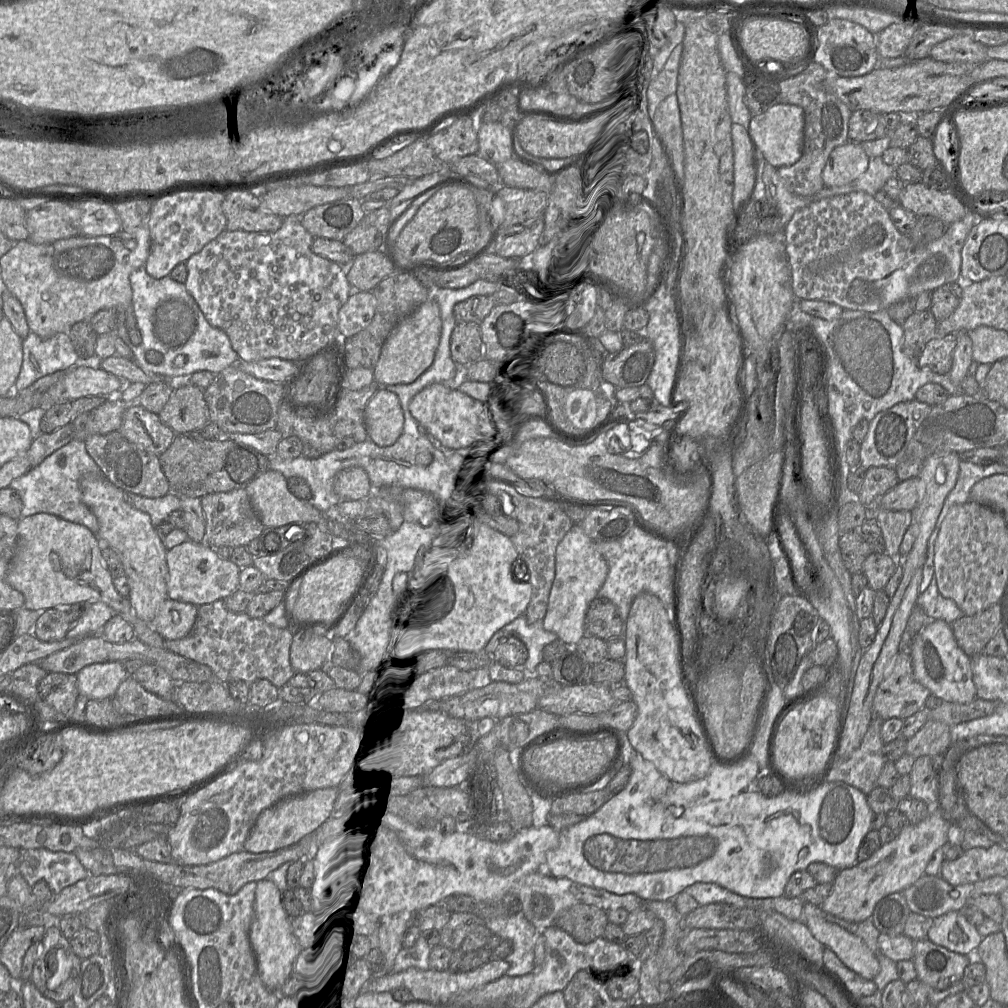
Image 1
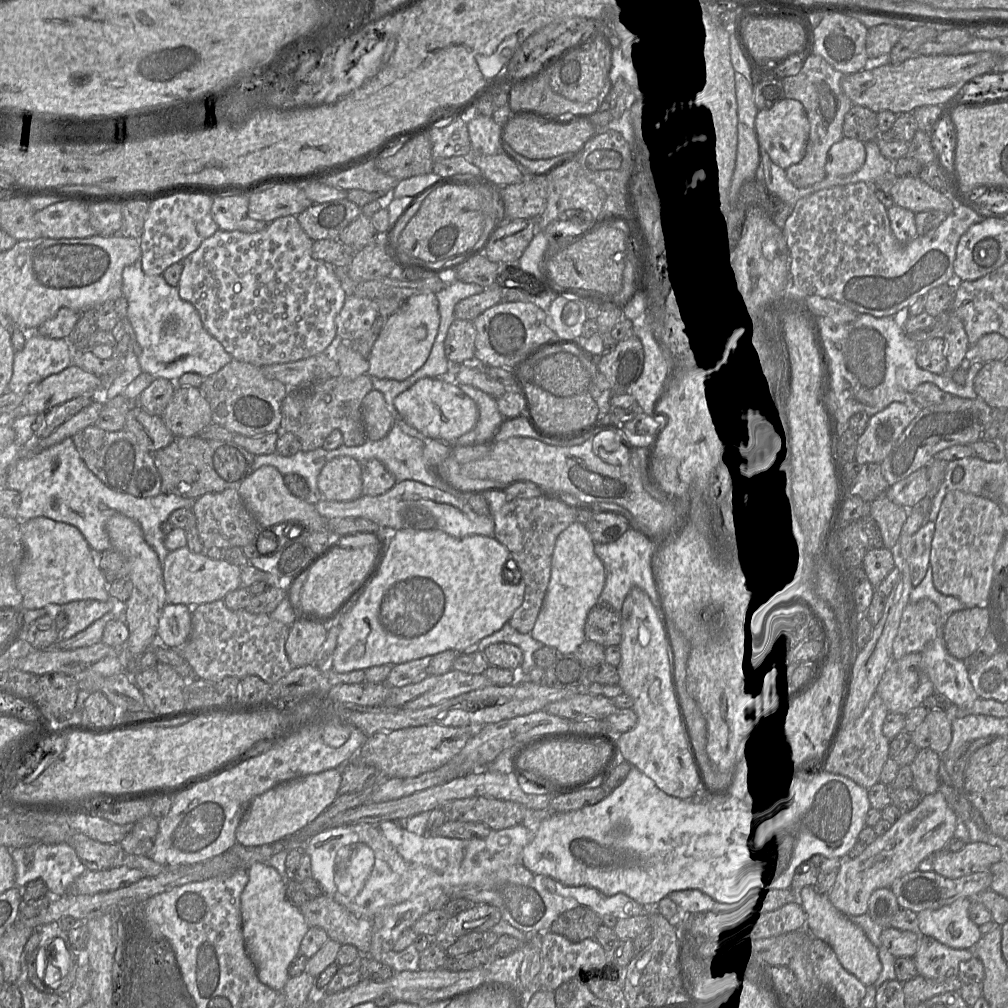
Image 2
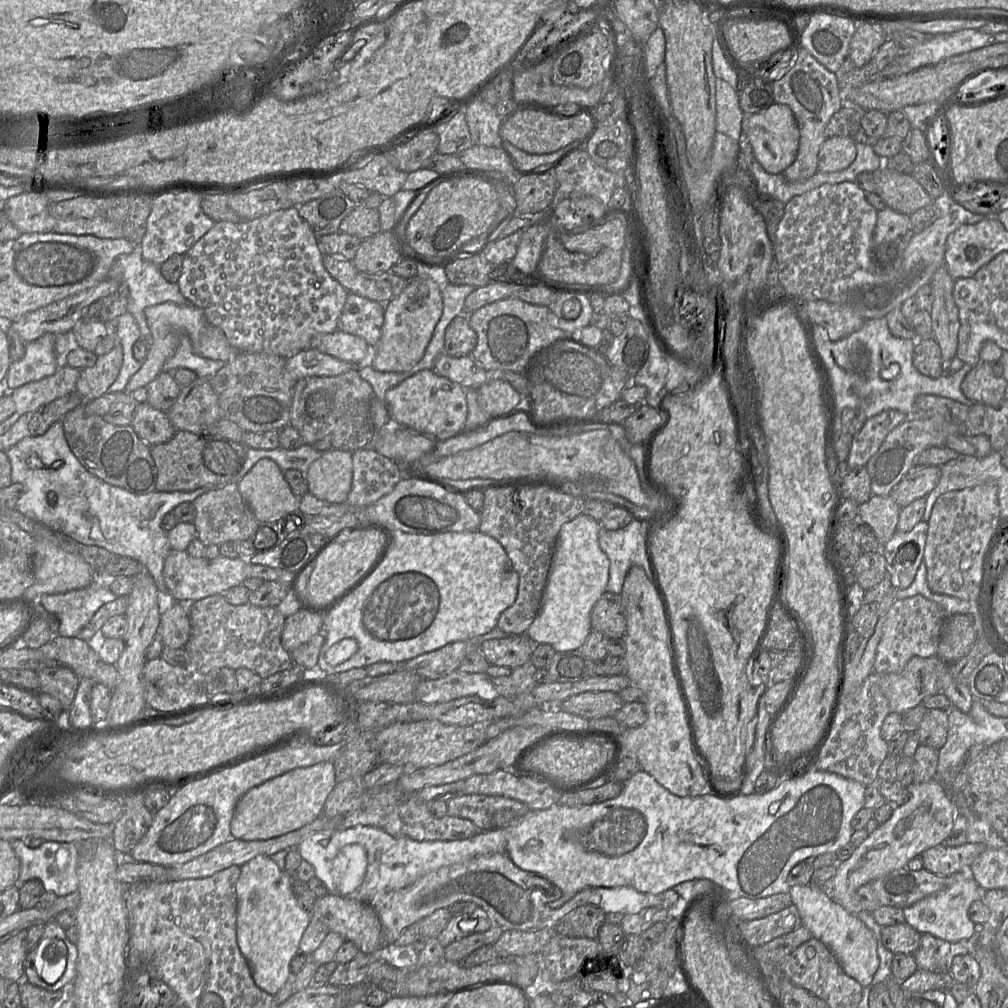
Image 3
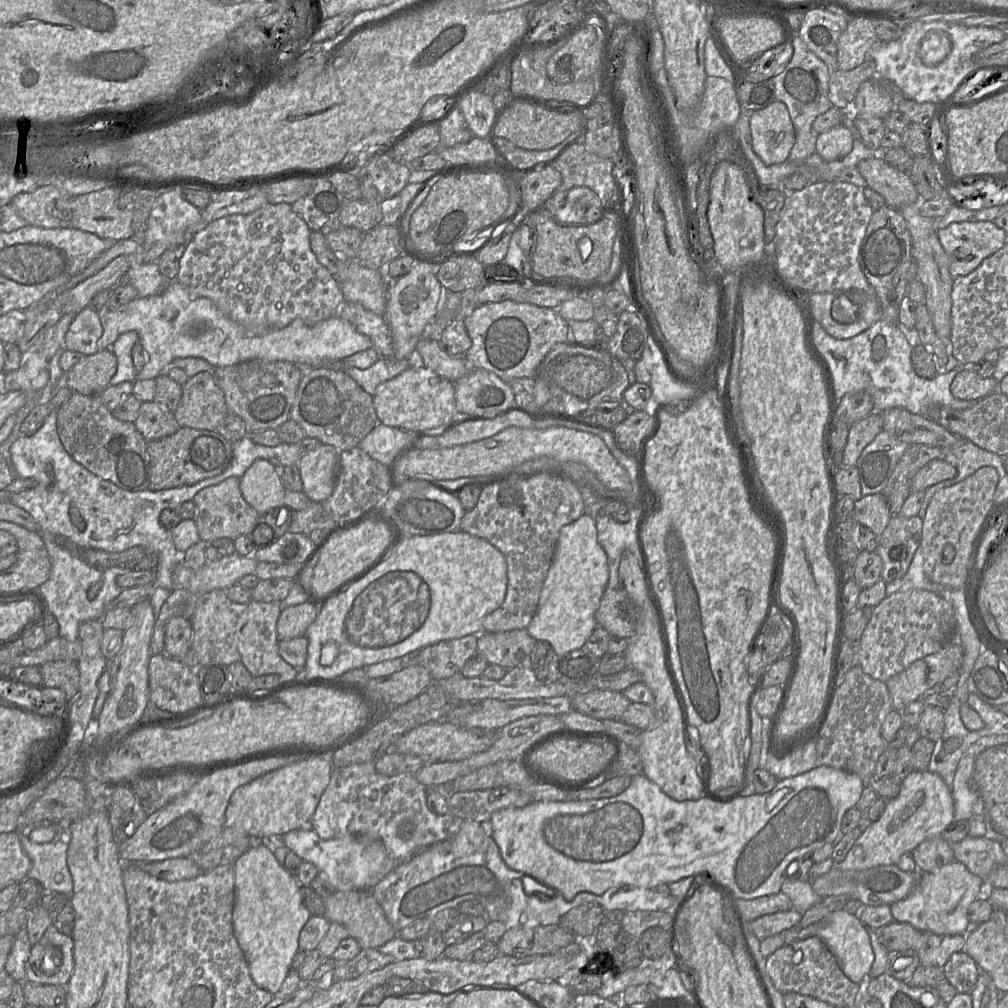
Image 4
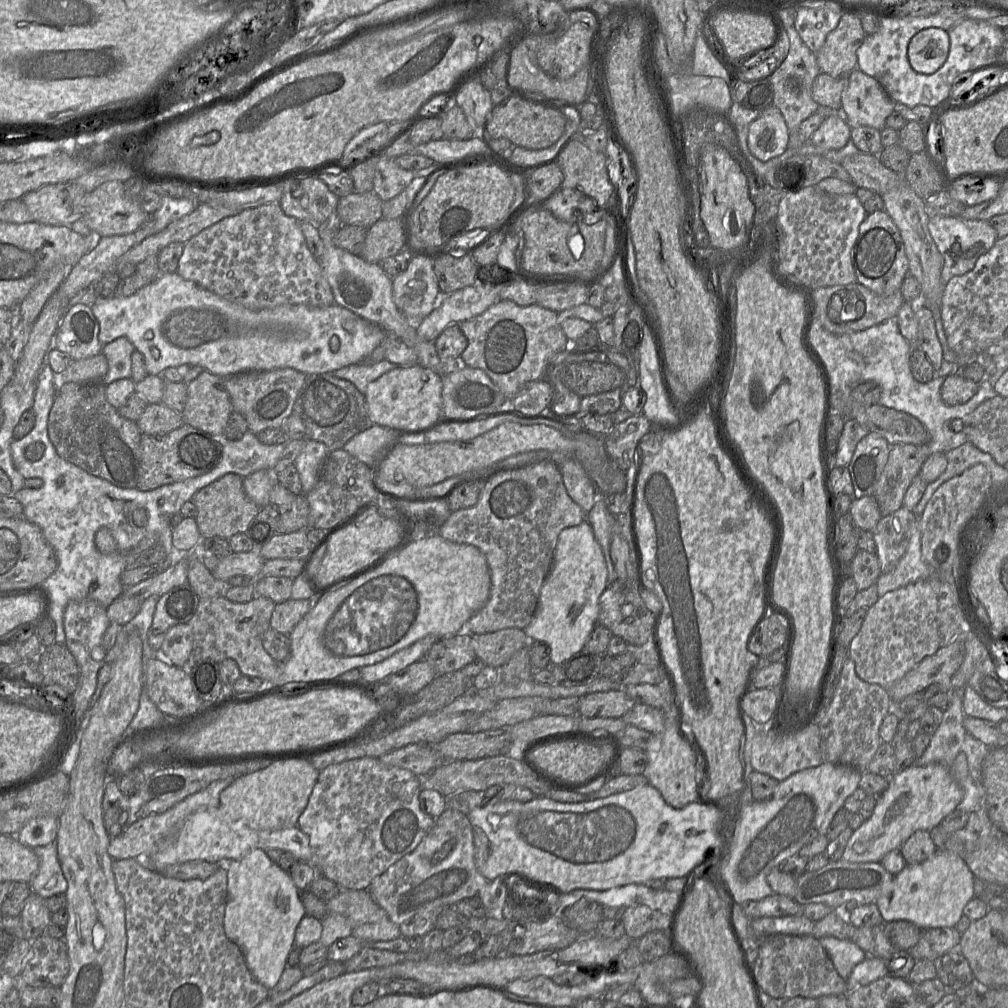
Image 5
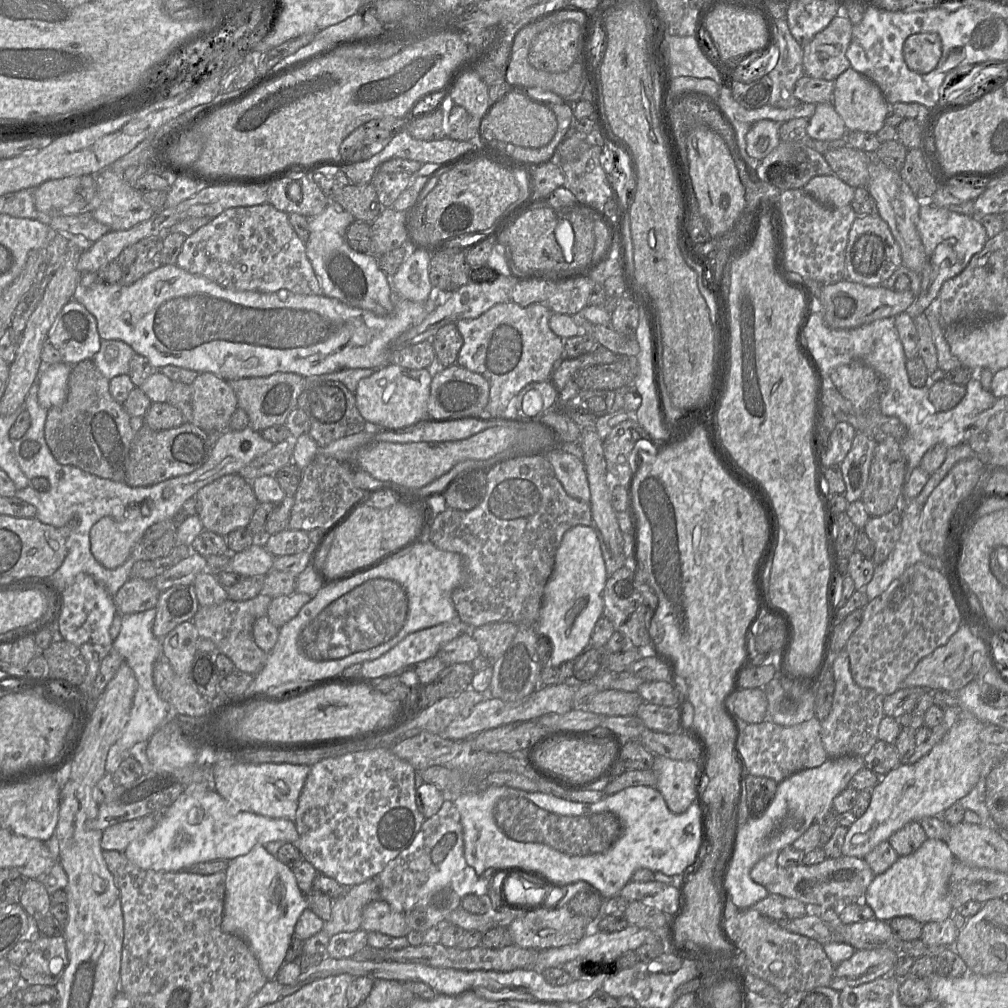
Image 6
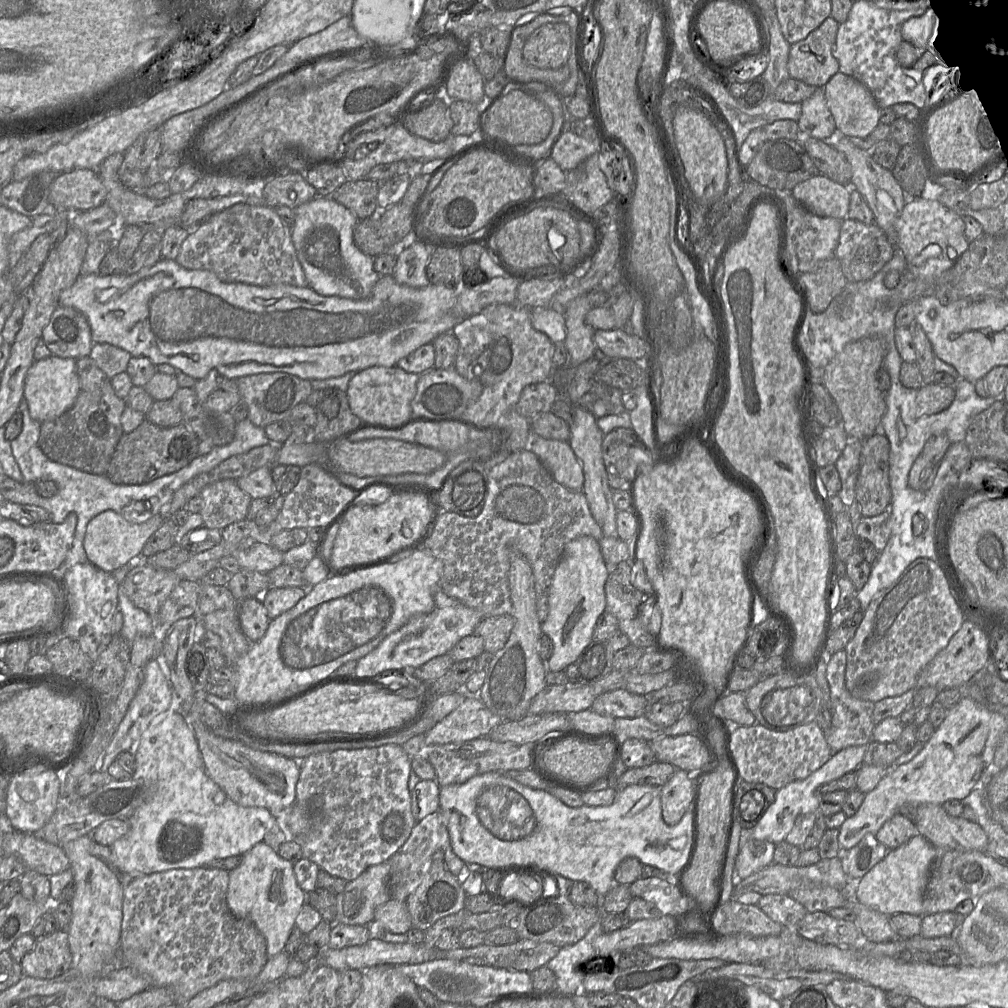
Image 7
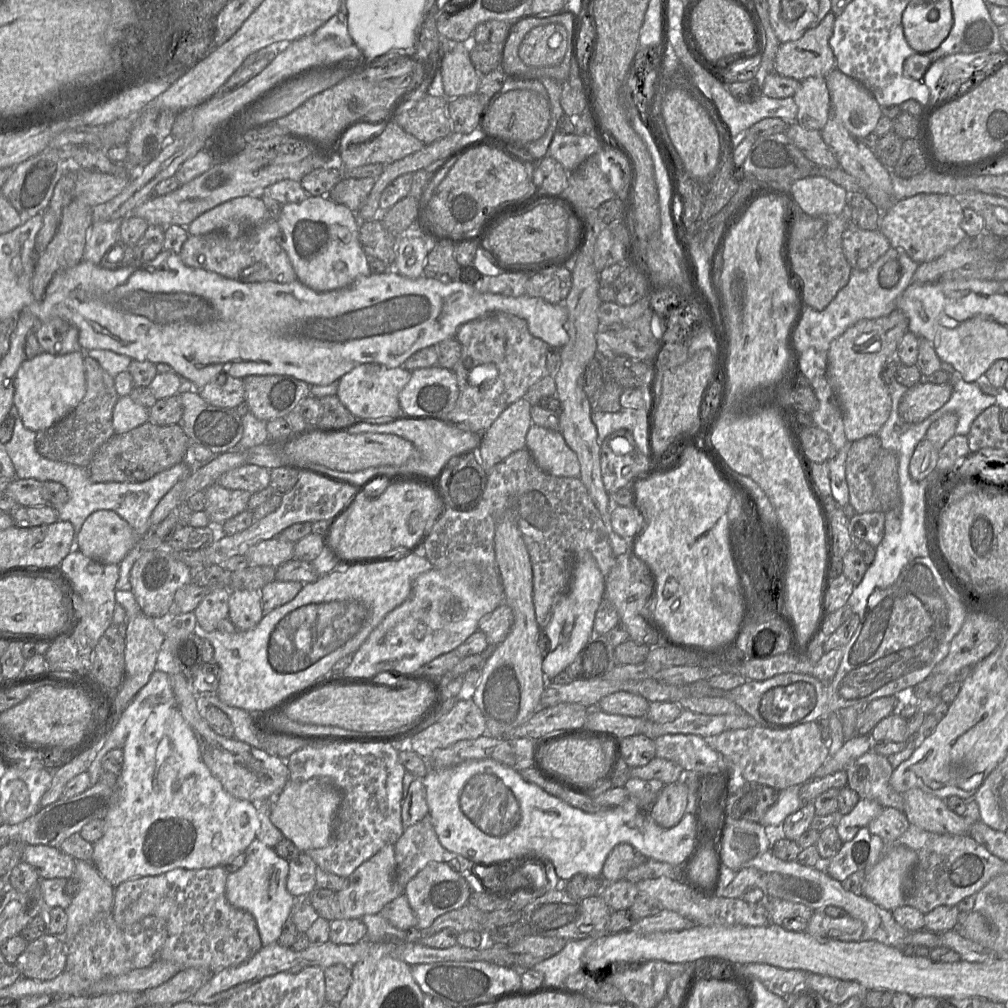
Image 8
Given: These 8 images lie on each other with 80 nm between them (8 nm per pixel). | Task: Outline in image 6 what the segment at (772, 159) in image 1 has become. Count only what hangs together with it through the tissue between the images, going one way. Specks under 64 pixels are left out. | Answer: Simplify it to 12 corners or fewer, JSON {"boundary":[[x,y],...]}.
{"boundary":[[765,119],[746,135],[746,151],[762,160],[781,142],[780,124]]}

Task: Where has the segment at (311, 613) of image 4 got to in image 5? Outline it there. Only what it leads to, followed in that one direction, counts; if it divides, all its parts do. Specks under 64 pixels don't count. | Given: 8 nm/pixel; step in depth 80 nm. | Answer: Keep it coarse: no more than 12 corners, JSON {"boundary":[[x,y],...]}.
{"boundary":[[315,599],[276,604],[271,628],[289,635],[313,607]]}

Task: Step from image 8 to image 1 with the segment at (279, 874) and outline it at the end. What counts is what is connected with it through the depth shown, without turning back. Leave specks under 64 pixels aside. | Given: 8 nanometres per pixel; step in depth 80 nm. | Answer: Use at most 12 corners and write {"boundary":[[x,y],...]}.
{"boundary":[[257,882],[250,943],[259,975],[281,989],[308,934],[283,892]]}

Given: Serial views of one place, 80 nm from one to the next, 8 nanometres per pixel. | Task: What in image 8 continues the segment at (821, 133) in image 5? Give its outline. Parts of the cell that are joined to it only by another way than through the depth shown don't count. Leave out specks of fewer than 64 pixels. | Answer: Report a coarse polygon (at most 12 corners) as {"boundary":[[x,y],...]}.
{"boundary":[[824,77],[800,81],[796,123],[821,131],[831,109]]}

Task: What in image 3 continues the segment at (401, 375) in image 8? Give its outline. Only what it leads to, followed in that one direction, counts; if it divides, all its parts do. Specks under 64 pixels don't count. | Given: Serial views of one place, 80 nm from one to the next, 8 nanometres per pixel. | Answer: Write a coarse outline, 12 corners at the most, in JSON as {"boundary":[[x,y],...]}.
{"boundary":[[433,369],[388,390],[394,425],[462,433],[465,388]]}

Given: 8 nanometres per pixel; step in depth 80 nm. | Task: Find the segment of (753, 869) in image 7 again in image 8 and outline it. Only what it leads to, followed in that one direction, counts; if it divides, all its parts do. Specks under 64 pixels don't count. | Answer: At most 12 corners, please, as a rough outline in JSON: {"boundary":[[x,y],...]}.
{"boundary":[[729,815],[723,865],[734,873],[771,849],[761,823]]}

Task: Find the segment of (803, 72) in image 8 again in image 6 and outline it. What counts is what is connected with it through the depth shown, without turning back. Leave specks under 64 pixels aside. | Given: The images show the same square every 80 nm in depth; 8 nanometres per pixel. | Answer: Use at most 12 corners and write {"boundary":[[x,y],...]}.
{"boundary":[[837,15],[803,46],[804,74],[834,81],[849,69],[853,27]]}

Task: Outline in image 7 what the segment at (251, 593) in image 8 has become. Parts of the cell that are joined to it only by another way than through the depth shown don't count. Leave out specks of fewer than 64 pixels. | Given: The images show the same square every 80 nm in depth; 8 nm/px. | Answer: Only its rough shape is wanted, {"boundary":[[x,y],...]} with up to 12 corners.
{"boundary":[[261,597],[238,601],[241,629],[251,642],[266,633],[270,618]]}

